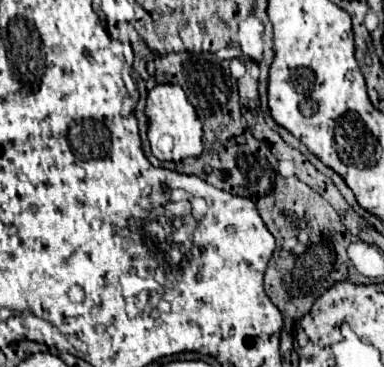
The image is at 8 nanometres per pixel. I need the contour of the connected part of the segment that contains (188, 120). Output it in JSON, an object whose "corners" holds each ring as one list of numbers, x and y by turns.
{"corners":[[167,83,151,89,147,97,147,117,151,151,159,161,179,163,187,157,199,157,203,153,203,123,179,85]]}

